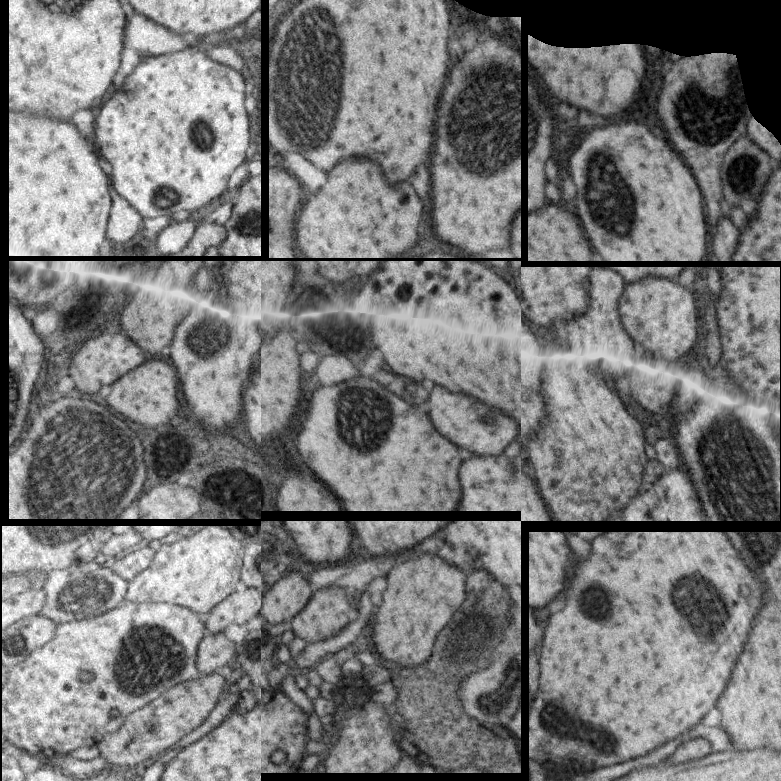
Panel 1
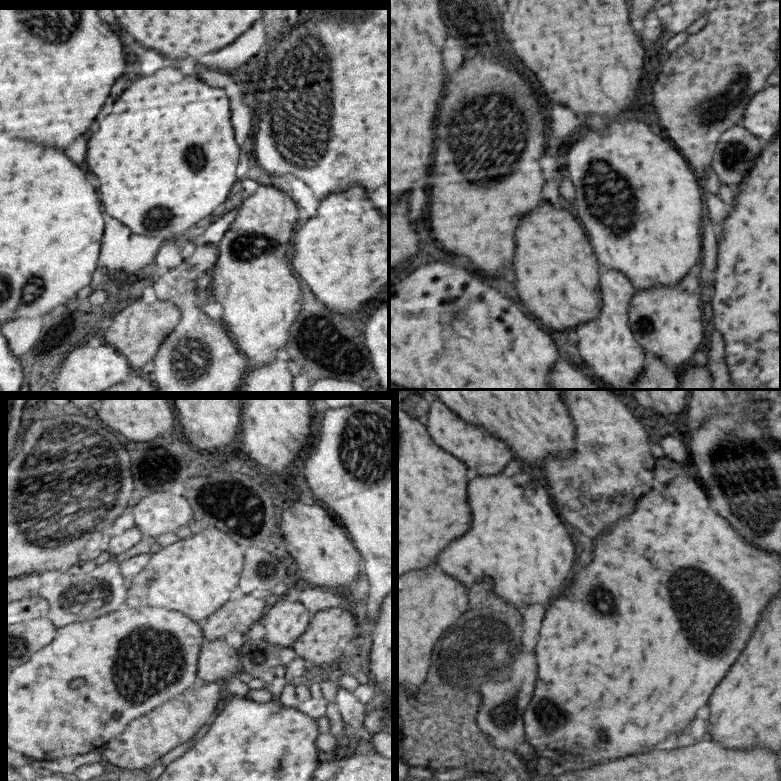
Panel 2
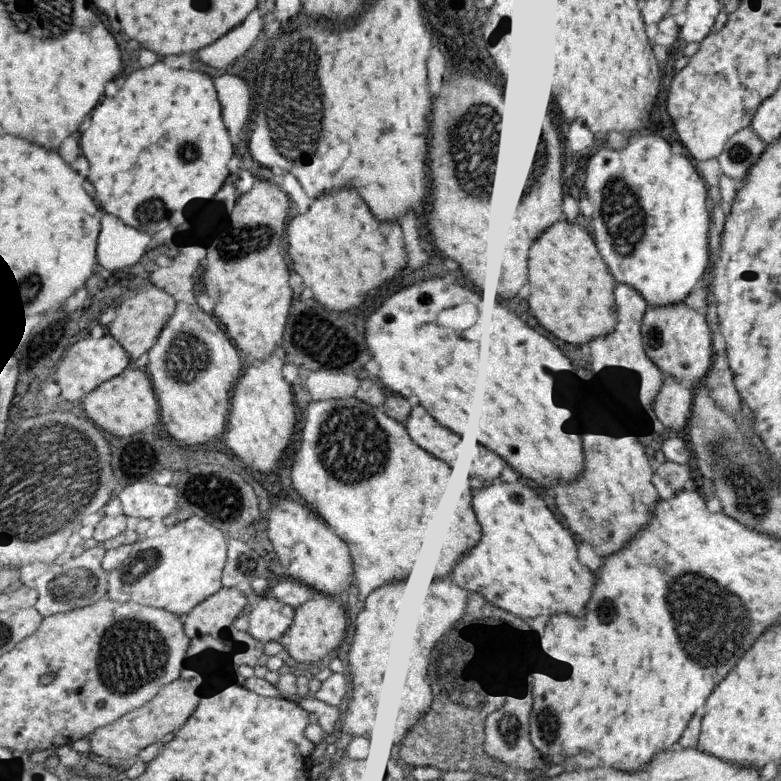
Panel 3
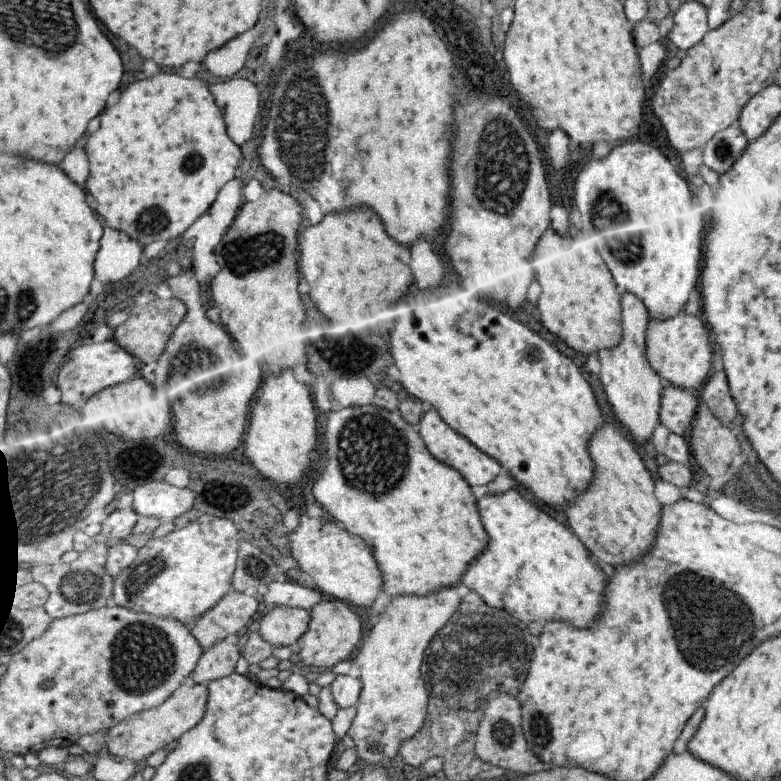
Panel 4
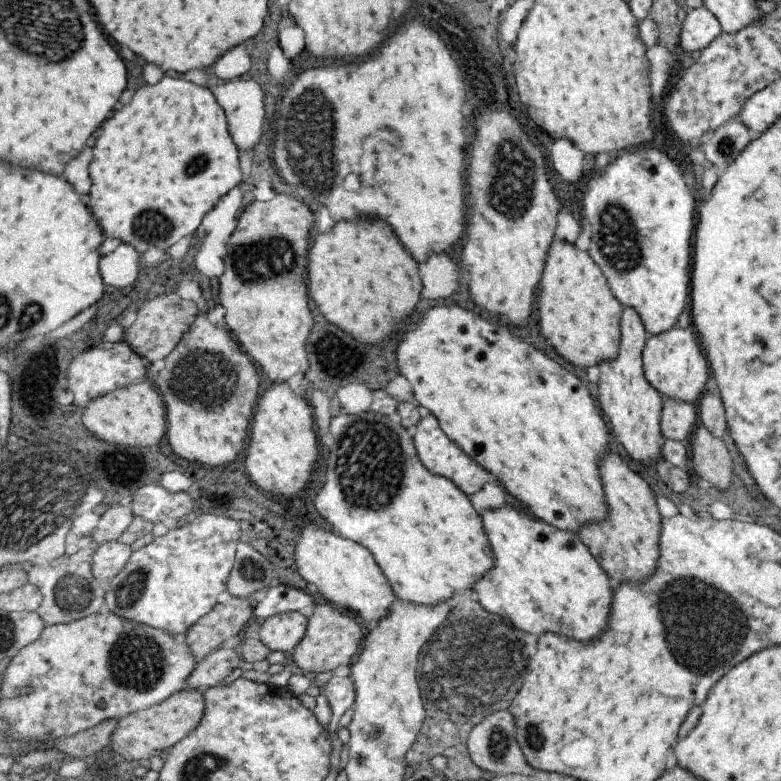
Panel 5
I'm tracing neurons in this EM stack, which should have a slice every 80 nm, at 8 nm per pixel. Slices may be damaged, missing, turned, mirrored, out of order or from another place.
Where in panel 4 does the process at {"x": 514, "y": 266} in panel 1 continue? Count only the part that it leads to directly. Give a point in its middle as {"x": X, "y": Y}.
{"x": 581, "y": 302}

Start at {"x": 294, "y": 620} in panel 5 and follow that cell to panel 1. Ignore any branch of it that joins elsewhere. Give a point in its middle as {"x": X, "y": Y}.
{"x": 289, "y": 597}

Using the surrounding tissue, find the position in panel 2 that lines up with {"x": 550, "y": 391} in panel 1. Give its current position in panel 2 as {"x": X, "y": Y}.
{"x": 543, "y": 381}

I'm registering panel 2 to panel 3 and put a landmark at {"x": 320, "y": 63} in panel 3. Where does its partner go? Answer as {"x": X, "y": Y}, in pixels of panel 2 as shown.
{"x": 328, "y": 76}

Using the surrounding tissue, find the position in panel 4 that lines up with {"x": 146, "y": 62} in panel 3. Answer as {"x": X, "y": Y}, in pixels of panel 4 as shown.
{"x": 150, "y": 66}

